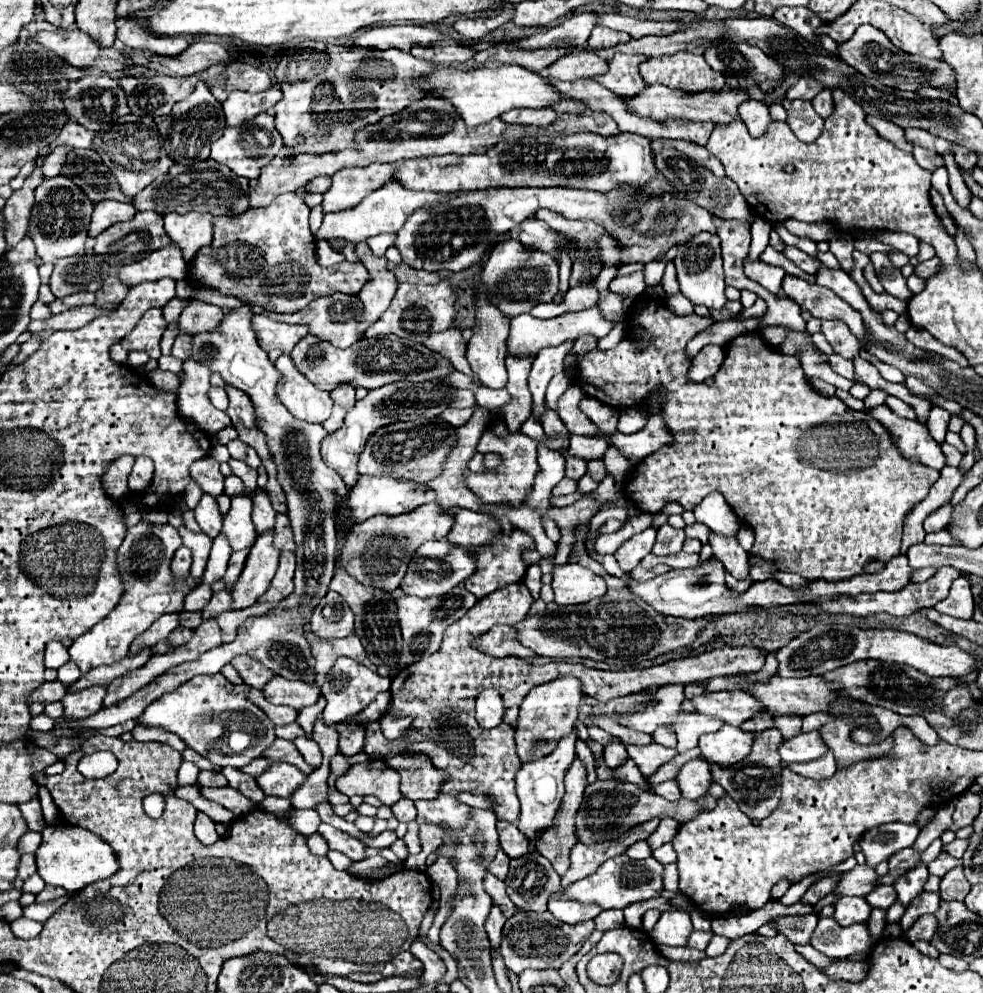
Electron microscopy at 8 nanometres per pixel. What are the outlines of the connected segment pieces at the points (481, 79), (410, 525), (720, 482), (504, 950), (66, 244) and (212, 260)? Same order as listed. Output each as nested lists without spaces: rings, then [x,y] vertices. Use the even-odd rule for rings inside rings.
[[[495,65],[495,69],[479,67],[471,71],[443,67],[425,79],[433,85],[433,95],[451,101],[469,127],[487,123],[515,107],[545,109],[563,99],[563,93],[559,93],[547,79],[519,65]]]
[[[435,503],[423,505],[411,513],[403,513],[399,517],[373,517],[371,521],[363,521],[353,525],[347,535],[347,541],[341,551],[341,563],[345,573],[349,573],[361,585],[373,585],[381,591],[395,591],[405,575],[407,563],[411,561],[419,543],[427,539],[445,539],[451,527],[451,517],[443,513]]]
[[[643,293],[633,303],[629,333],[613,349],[593,349],[579,361],[575,383],[587,397],[595,397],[613,409],[645,405],[651,397],[661,399],[661,415],[673,435],[673,443],[647,455],[633,467],[623,487],[625,497],[645,513],[659,513],[669,501],[685,509],[695,509],[705,495],[721,491],[739,521],[755,535],[751,555],[775,563],[779,571],[797,573],[807,581],[843,581],[863,573],[865,563],[873,559],[887,563],[895,557],[901,547],[905,515],[927,497],[931,485],[939,479],[939,471],[903,461],[895,445],[891,445],[887,431],[867,415],[867,411],[853,411],[835,395],[825,397],[817,393],[809,385],[799,359],[773,349],[759,337],[759,331],[739,335],[725,345],[725,361],[713,385],[689,381],[687,371],[691,359],[685,353],[685,345],[693,335],[711,327],[711,323],[711,317],[699,317],[695,313],[679,317],[671,313],[661,299],[645,297]],[[639,327],[653,335],[649,343],[641,343],[635,337],[633,329]],[[827,417],[859,417],[859,421],[867,421],[867,429],[875,433],[875,445],[879,445],[879,449],[867,463],[855,469],[855,473],[831,473],[831,469],[815,469],[815,465],[803,465],[803,461],[799,461],[799,437],[803,437],[807,429],[823,425]]]
[[[549,911],[515,913],[511,919],[507,919],[503,927],[501,955],[505,959],[507,969],[513,971],[515,975],[519,975],[525,969],[561,969],[561,965],[583,947],[583,943],[593,931],[595,931],[593,921],[567,925],[563,921],[557,921]]]
[[[57,175],[53,179],[45,179],[35,189],[35,205],[29,221],[29,235],[35,241],[37,257],[43,263],[55,263],[63,257],[77,255],[87,241],[87,225],[91,221],[93,203],[87,195],[65,175]]]
[[[283,193],[275,197],[271,205],[259,209],[247,209],[237,219],[215,217],[213,243],[199,249],[199,253],[193,257],[185,281],[191,287],[203,283],[205,287],[217,289],[221,293],[243,297],[245,303],[263,307],[265,311],[295,313],[307,307],[317,297],[325,297],[333,293],[357,295],[363,289],[363,285],[369,283],[369,271],[361,263],[349,263],[349,261],[343,261],[335,267],[321,267],[315,257],[315,237],[309,231],[309,207],[295,193]]]

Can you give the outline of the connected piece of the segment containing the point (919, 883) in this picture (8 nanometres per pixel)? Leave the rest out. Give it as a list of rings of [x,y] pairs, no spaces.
[[[923,863],[915,865],[915,867],[909,869],[905,875],[897,877],[893,885],[895,885],[895,891],[897,891],[897,895],[899,895],[899,901],[901,901],[903,905],[911,903],[911,901],[923,891],[923,885],[925,885],[927,877],[929,877],[927,865],[923,865]]]

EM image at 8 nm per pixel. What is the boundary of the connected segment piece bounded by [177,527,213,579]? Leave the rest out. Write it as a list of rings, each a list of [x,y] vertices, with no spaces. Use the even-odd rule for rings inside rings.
[[[177,527],[181,539],[183,539],[183,545],[191,549],[193,553],[193,561],[191,561],[191,575],[195,579],[199,579],[205,571],[205,565],[207,565],[207,559],[209,559],[209,551],[211,551],[211,545],[213,541],[205,535],[205,533],[193,533],[189,531],[187,527]]]

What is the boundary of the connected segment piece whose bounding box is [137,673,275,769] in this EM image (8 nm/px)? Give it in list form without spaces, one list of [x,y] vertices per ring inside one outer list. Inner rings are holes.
[[[221,673],[217,675],[199,675],[193,677],[191,681],[179,685],[175,691],[161,695],[157,701],[153,701],[145,713],[137,719],[143,725],[151,725],[151,727],[163,727],[175,735],[179,735],[187,747],[191,747],[193,751],[197,751],[199,755],[207,757],[211,763],[225,767],[243,767],[247,763],[251,763],[253,759],[261,757],[261,753],[275,741],[275,725],[269,721],[269,717],[257,709],[257,705],[253,705],[251,701],[247,701],[247,685],[233,685],[229,683]],[[227,711],[237,711],[241,717],[247,717],[243,721],[249,721],[251,717],[251,731],[253,731],[253,739],[251,745],[243,751],[243,753],[231,753],[229,745],[227,745],[227,731],[225,731],[225,723],[221,721],[221,715]]]

